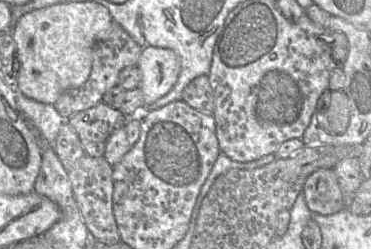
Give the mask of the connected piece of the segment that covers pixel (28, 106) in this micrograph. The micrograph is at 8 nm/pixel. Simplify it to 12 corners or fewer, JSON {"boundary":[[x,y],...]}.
{"boundary":[[17,93],[30,127],[53,145],[66,121],[53,104]]}

